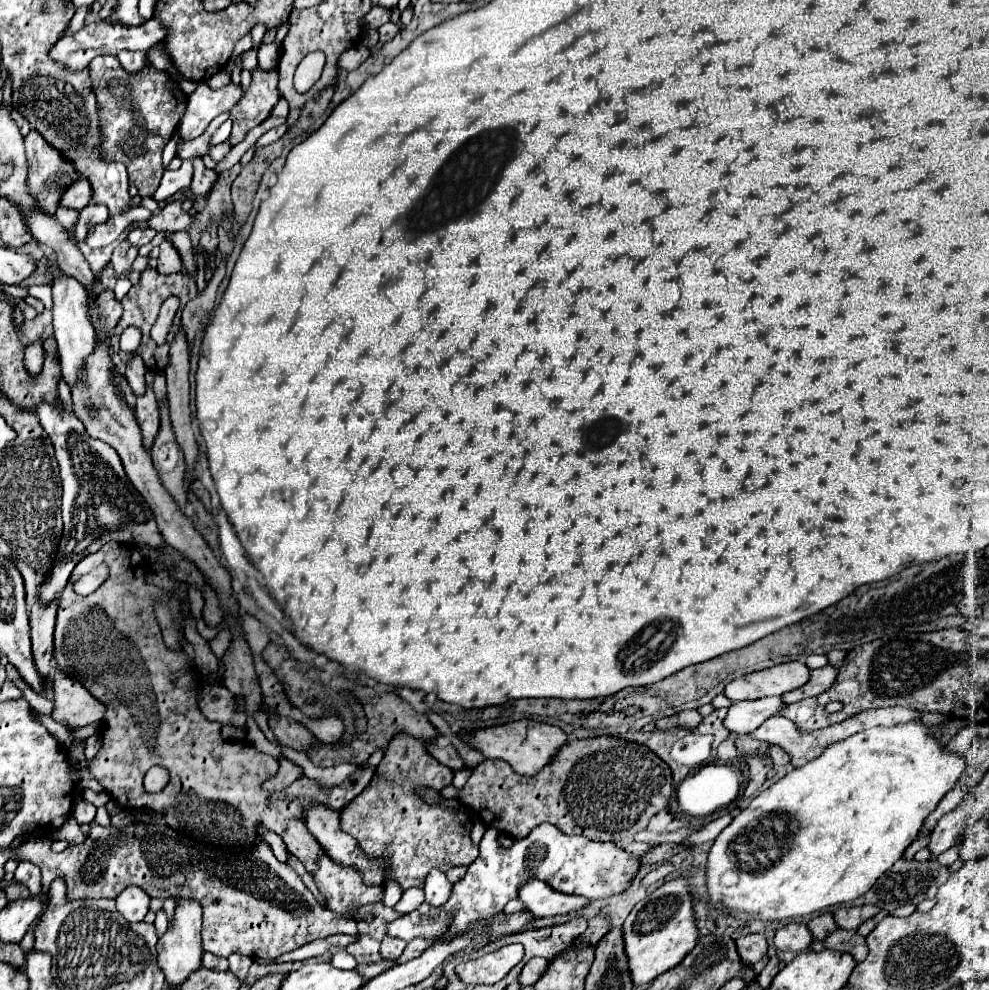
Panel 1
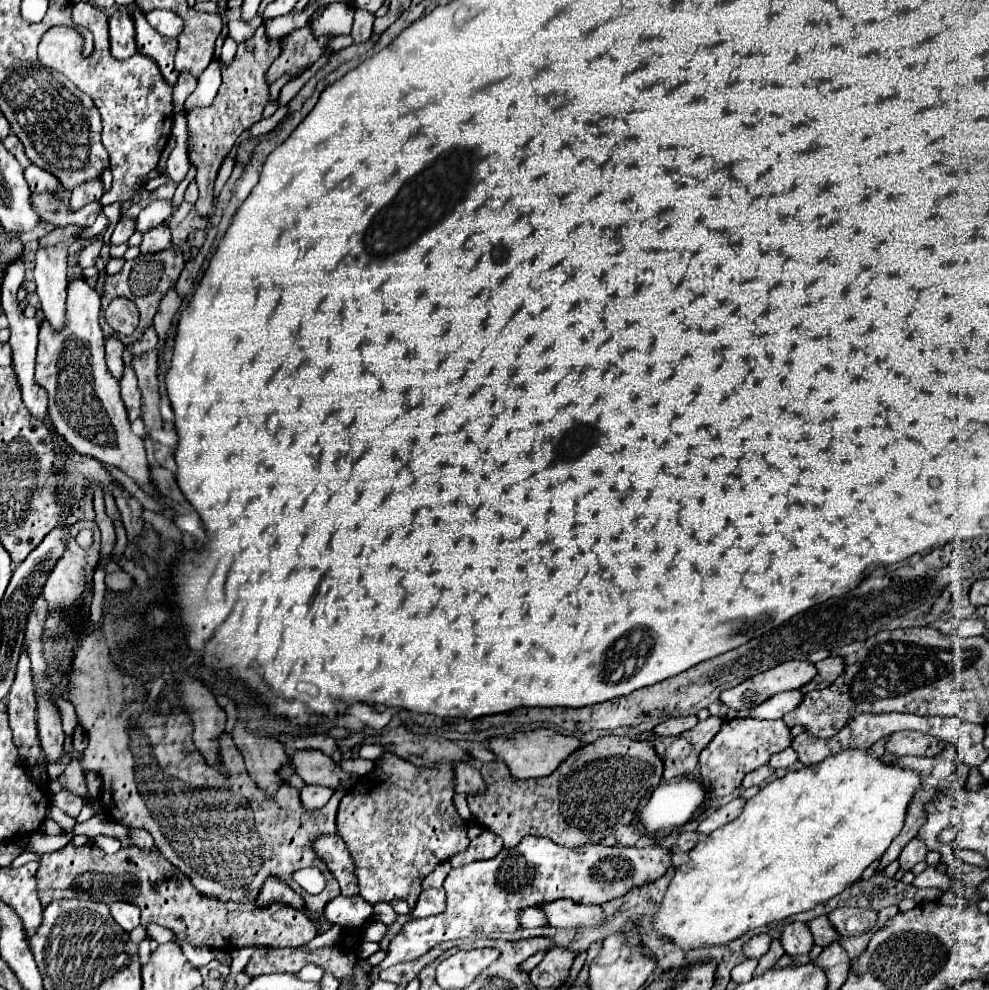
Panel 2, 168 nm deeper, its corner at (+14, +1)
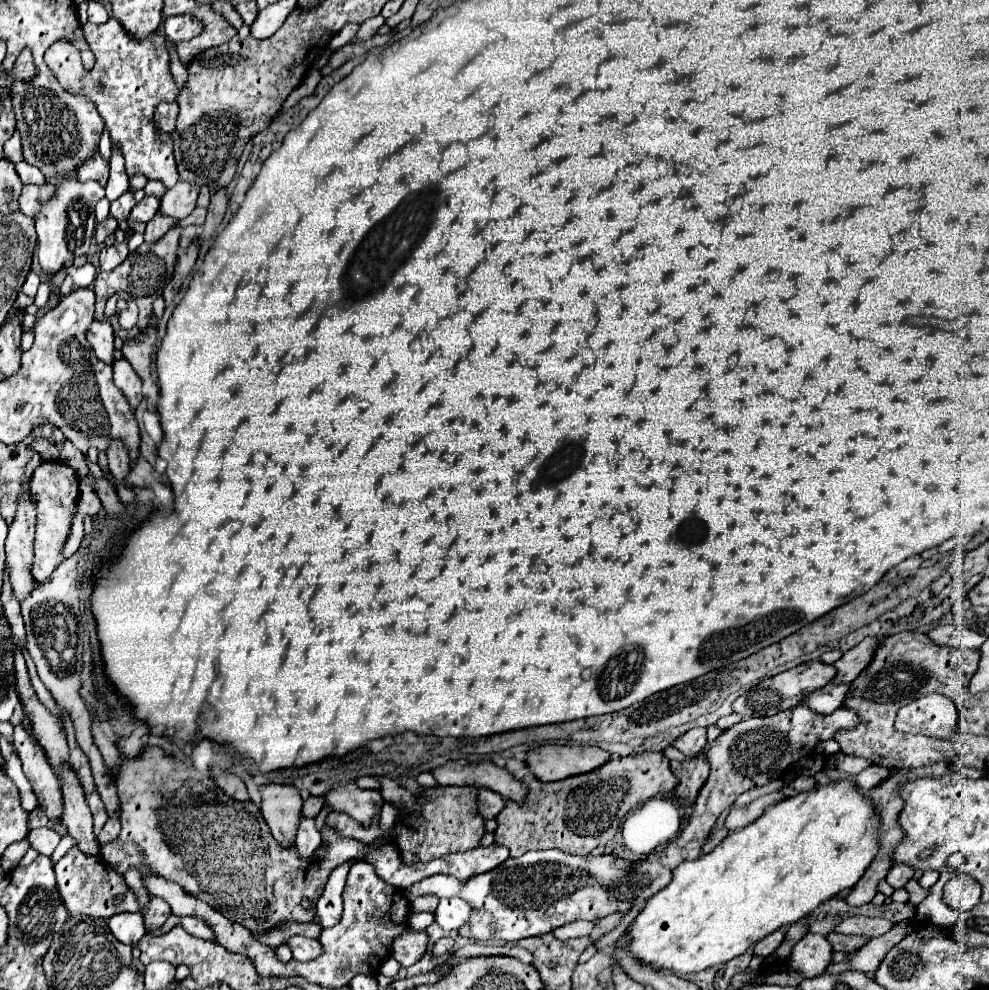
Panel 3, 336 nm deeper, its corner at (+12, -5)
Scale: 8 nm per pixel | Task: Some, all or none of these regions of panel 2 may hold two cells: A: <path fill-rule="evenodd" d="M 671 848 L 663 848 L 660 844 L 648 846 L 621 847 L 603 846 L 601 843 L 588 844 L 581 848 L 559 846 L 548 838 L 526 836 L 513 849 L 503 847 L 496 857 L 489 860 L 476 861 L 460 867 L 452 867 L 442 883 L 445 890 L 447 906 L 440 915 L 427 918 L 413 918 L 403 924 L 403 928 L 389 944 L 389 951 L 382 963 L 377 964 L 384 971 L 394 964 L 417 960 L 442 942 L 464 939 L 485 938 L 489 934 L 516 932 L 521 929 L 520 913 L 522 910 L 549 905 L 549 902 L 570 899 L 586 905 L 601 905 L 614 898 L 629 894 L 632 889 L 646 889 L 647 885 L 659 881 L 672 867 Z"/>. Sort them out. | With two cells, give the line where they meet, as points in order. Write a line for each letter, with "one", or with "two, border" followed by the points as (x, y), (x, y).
A: one

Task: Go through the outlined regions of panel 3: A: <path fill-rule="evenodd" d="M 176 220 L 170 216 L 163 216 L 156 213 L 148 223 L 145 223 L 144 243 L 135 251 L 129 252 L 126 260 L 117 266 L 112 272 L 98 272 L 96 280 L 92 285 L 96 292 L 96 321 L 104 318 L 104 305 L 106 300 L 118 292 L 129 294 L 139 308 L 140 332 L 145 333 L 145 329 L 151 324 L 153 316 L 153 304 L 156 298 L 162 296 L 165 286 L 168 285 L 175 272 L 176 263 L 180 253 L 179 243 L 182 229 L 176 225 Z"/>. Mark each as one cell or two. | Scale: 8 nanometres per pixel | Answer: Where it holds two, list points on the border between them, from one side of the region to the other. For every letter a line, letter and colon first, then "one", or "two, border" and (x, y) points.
A: two, border (174, 226), (158, 241), (144, 243)

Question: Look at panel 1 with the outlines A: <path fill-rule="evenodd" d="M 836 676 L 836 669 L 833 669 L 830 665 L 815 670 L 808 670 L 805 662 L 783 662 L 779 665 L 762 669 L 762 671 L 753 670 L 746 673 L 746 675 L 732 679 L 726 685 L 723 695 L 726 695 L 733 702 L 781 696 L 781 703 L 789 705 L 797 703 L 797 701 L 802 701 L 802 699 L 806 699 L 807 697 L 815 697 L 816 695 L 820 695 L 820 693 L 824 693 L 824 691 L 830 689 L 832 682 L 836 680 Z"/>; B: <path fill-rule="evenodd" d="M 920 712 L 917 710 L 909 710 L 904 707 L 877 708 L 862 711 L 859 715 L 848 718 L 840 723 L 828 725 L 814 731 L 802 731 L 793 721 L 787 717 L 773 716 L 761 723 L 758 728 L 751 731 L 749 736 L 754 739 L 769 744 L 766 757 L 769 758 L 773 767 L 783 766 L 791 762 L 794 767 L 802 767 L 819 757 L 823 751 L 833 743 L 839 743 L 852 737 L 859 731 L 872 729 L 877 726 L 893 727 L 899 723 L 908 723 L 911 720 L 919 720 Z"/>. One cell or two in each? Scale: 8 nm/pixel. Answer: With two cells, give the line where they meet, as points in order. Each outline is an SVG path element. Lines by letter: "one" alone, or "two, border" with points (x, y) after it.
A: two, border (810, 670), (808, 678), (803, 684), (788, 690), (781, 696)
B: two, border (769, 744), (777, 744), (791, 761)

